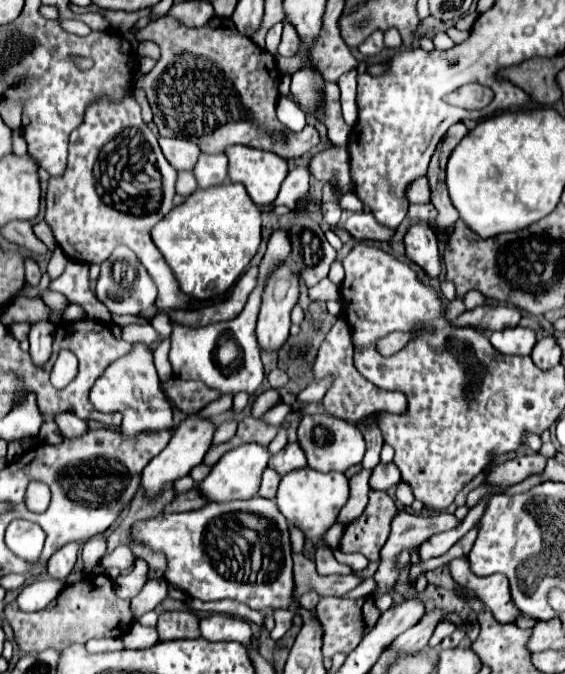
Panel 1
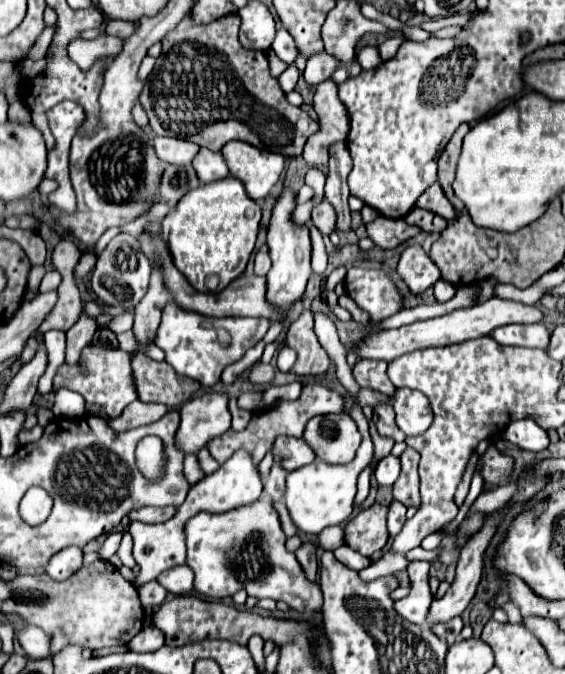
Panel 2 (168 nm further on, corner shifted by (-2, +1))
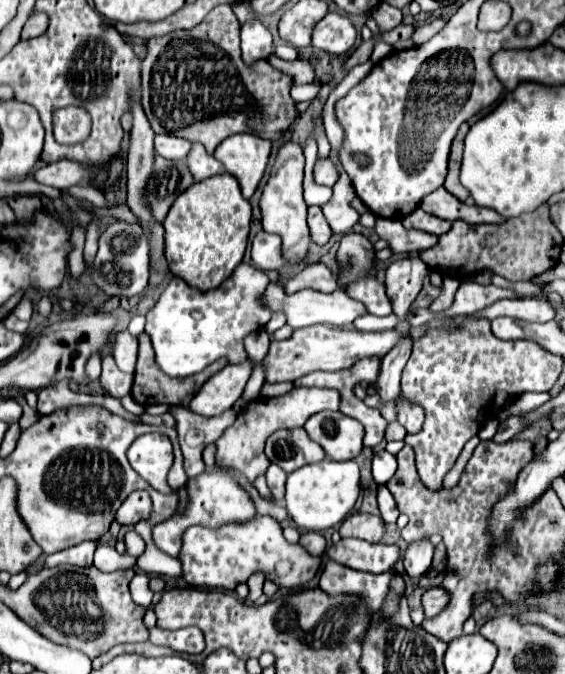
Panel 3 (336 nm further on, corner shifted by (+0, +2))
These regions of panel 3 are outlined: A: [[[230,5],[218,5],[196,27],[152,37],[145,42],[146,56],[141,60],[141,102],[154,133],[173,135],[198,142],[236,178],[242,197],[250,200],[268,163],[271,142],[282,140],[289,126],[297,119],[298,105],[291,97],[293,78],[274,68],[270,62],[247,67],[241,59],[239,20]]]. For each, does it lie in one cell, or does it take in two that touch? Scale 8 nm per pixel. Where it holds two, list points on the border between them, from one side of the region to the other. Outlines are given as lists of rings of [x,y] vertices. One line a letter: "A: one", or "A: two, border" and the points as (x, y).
A: two, border (270, 142), (256, 134), (236, 132), (227, 136), (213, 150), (213, 153)

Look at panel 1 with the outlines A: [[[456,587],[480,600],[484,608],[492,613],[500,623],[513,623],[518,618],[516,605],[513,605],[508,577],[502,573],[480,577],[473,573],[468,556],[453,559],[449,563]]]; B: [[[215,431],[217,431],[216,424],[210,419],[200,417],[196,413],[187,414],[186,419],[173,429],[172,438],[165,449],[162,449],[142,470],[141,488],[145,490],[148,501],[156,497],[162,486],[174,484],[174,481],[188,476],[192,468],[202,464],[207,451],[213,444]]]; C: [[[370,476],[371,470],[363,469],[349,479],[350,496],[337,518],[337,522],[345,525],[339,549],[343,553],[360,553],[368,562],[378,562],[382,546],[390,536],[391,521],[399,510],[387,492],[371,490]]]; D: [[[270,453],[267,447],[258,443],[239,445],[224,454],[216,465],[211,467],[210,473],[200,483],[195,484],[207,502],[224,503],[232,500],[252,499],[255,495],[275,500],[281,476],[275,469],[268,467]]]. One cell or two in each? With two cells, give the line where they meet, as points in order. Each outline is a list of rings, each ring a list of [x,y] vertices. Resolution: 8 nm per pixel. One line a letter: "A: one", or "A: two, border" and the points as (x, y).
A: one
B: one
C: two, border (371, 490), (368, 493), (368, 500), (363, 511), (345, 526)
D: two, border (267, 466), (262, 472), (257, 493)

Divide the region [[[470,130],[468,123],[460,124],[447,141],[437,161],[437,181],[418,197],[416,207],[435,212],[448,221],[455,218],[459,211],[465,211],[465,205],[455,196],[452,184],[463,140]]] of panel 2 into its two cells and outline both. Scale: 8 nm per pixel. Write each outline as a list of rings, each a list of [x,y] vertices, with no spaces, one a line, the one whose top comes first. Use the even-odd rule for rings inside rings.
[[[468,123],[460,124],[456,132],[454,132],[453,136],[445,144],[445,148],[442,149],[437,161],[437,181],[439,182],[439,187],[442,187],[447,200],[451,202],[454,209],[458,212],[465,211],[465,205],[455,196],[452,184],[463,140],[470,130],[471,127]]]
[[[439,182],[430,185],[429,188],[424,190],[424,193],[418,197],[417,205],[418,208],[425,208],[430,212],[435,212],[439,216],[443,216],[446,220],[455,218],[458,211],[454,209],[451,202],[447,200],[442,187],[439,187]]]

